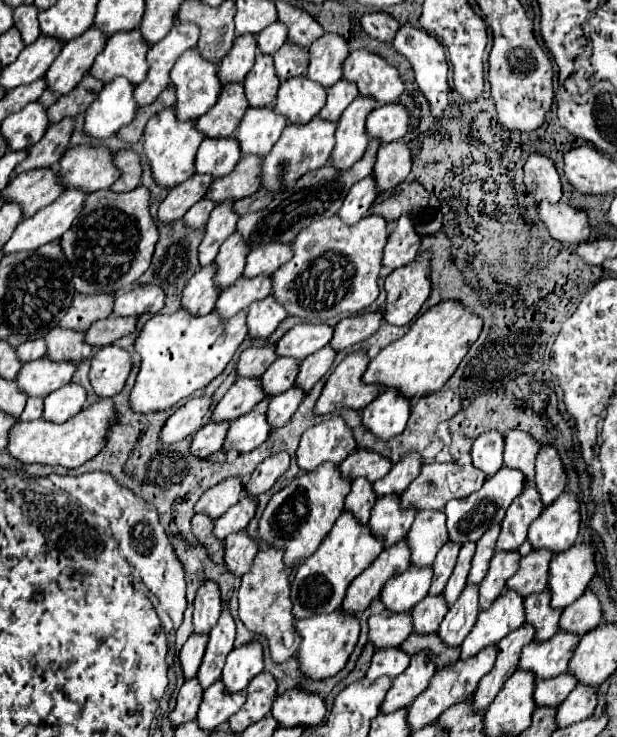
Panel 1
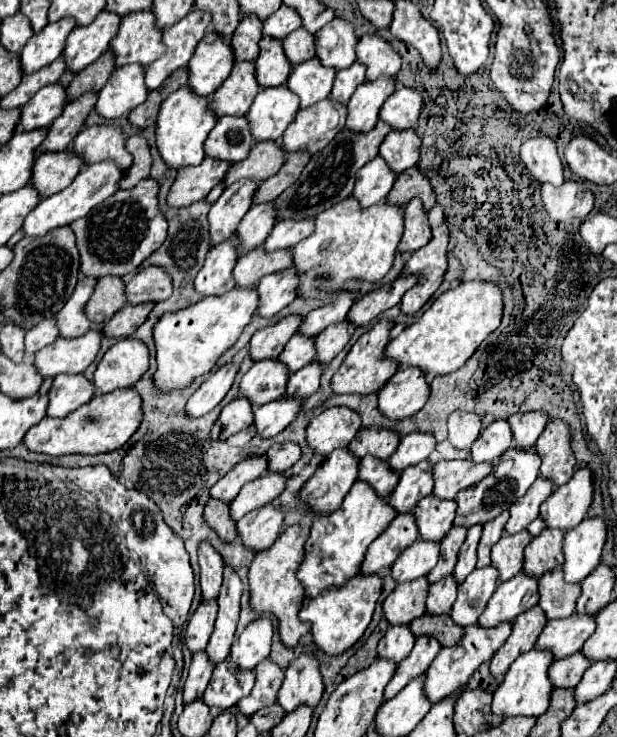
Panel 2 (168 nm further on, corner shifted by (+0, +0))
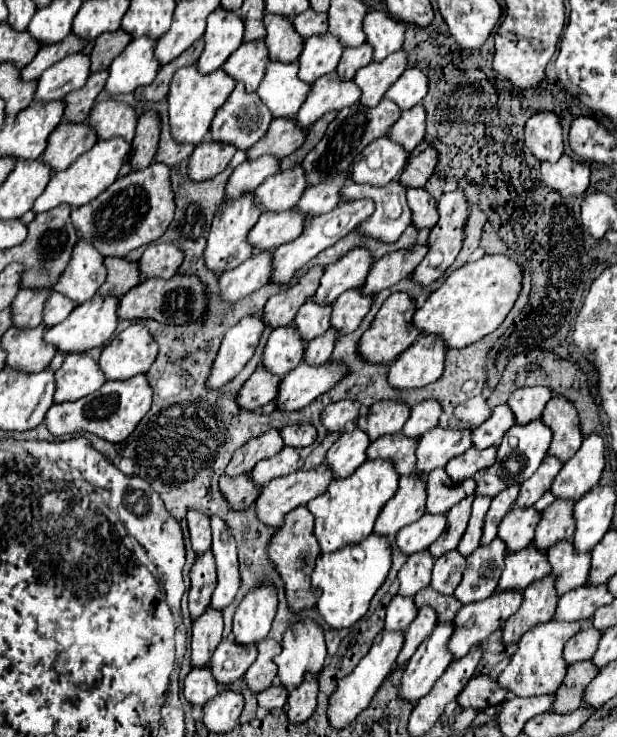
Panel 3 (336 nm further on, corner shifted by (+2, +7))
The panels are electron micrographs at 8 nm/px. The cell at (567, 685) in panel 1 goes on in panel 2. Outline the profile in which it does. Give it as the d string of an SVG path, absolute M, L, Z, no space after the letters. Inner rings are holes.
M582 652L556 660L550 668L550 680L554 688L576 688L576 684L582 680L582 674L590 664L592 660L586 658Z

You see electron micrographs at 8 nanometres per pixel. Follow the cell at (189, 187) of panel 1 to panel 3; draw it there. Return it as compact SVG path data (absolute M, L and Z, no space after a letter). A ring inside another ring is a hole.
M202 141L190 155L188 161L188 177L192 181L206 181L214 175L222 173L230 159L234 157L236 149L226 143L214 143L214 141Z

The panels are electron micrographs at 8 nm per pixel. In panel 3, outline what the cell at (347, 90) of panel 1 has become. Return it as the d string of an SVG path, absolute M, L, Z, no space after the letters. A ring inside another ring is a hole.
M362 43L356 49L344 49L336 73L342 81L350 81L356 75L356 71L366 67L370 61L372 61L372 47L368 43Z

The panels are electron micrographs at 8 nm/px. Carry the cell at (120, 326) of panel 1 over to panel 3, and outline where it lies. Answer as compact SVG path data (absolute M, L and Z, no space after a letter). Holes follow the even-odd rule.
M174 275L172 279L146 279L134 289L130 289L118 305L118 317L124 321L130 319L156 319L160 323L186 323L202 315L206 303L204 295L204 285L200 283L198 277L190 275Z

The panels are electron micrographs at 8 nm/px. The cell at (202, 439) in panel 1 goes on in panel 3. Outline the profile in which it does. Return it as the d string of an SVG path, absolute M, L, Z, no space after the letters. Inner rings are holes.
M258 367L256 373L242 385L238 393L238 407L258 411L266 403L274 401L278 383L280 383L280 377L274 377L264 367Z

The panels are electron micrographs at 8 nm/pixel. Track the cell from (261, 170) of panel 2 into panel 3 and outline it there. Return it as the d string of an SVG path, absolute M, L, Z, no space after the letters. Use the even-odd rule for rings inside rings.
M274 119L266 135L248 149L248 159L258 159L262 155L274 155L284 159L286 155L294 153L306 137L306 129L298 129L294 119Z

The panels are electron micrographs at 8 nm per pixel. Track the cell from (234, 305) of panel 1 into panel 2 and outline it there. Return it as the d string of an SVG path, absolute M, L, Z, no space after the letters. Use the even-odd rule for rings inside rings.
M256 246L238 258L234 268L234 278L238 288L250 288L260 282L268 272L278 272L280 268L292 266L292 248L282 248L276 252L264 250L264 246Z

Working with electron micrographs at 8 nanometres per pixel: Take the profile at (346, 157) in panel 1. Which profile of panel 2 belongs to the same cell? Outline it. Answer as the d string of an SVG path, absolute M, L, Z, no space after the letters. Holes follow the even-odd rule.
M380 76L372 82L362 82L360 88L354 90L350 102L348 102L348 130L368 132L374 128L378 120L378 112L384 104L384 100L394 92L396 82L390 76Z

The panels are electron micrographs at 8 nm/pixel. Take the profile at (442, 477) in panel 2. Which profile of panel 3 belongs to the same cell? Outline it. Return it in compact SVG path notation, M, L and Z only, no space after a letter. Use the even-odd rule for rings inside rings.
M470 447L466 453L448 461L446 473L454 483L458 483L458 481L470 479L476 471L494 465L494 461L496 461L496 449L494 447L488 447L484 451L478 451L474 447Z

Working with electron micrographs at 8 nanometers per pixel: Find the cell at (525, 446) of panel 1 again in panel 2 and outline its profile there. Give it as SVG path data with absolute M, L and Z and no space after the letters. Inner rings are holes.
M542 410L518 412L518 414L512 414L508 418L508 422L514 432L514 446L516 448L532 448L548 422L548 414Z

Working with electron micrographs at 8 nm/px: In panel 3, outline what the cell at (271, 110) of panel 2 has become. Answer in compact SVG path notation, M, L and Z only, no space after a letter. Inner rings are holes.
M270 61L266 75L256 89L260 101L270 109L272 117L294 117L304 103L310 85L298 81L298 63Z

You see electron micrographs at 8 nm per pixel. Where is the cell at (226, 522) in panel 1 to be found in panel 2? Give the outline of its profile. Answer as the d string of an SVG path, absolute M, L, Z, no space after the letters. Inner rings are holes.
M266 472L260 478L248 482L240 494L232 500L232 518L240 520L252 508L260 508L272 502L286 488L286 476L282 472Z

